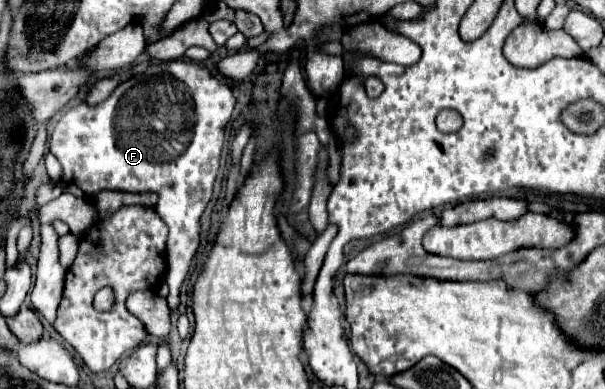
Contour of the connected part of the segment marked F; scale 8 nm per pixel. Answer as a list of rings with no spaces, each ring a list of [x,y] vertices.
[[[188,59],[158,63],[154,67],[148,67],[144,73],[134,75],[134,79],[130,77],[132,73],[120,71],[114,77],[96,81],[96,85],[92,85],[88,91],[88,97],[84,101],[86,105],[82,103],[70,109],[56,123],[56,129],[50,137],[50,147],[62,165],[64,193],[72,193],[74,197],[86,201],[94,201],[94,195],[98,195],[100,191],[120,191],[120,193],[152,191],[158,195],[158,213],[170,229],[166,245],[166,263],[168,263],[166,283],[170,287],[168,305],[170,309],[176,309],[180,303],[180,285],[188,275],[190,263],[198,251],[200,215],[204,213],[204,207],[212,197],[212,185],[218,173],[220,151],[224,143],[224,129],[232,117],[236,99],[228,85],[218,81],[208,69]]]

